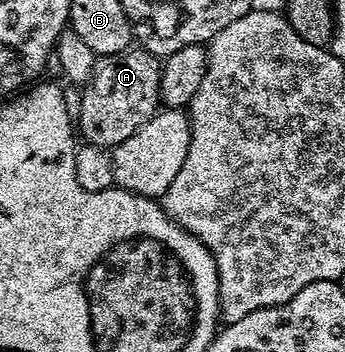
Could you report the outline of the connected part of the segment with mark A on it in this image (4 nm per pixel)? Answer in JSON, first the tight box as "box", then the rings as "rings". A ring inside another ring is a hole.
{"box":[75,46,162,150],"rings":[[[140,46],[97,58],[88,83],[80,89],[81,109],[75,112],[75,124],[80,135],[81,132],[85,135],[84,143],[112,150],[119,142],[131,138],[131,134],[135,134],[143,122],[156,116],[161,104],[161,66],[162,61],[158,57]]]}

